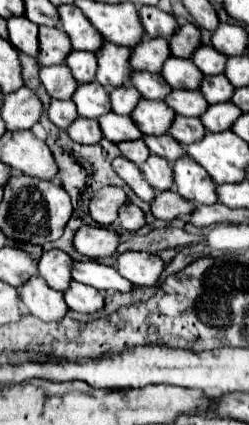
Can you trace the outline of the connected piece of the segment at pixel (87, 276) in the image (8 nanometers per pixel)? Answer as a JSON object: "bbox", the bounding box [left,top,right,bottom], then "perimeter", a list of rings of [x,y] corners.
{"bbox":[72,261,132,291],"perimeter":[[[74,261],[72,267],[72,279],[90,287],[96,287],[100,291],[130,291],[132,283],[122,279],[122,275],[108,265],[102,265],[98,261]]]}

